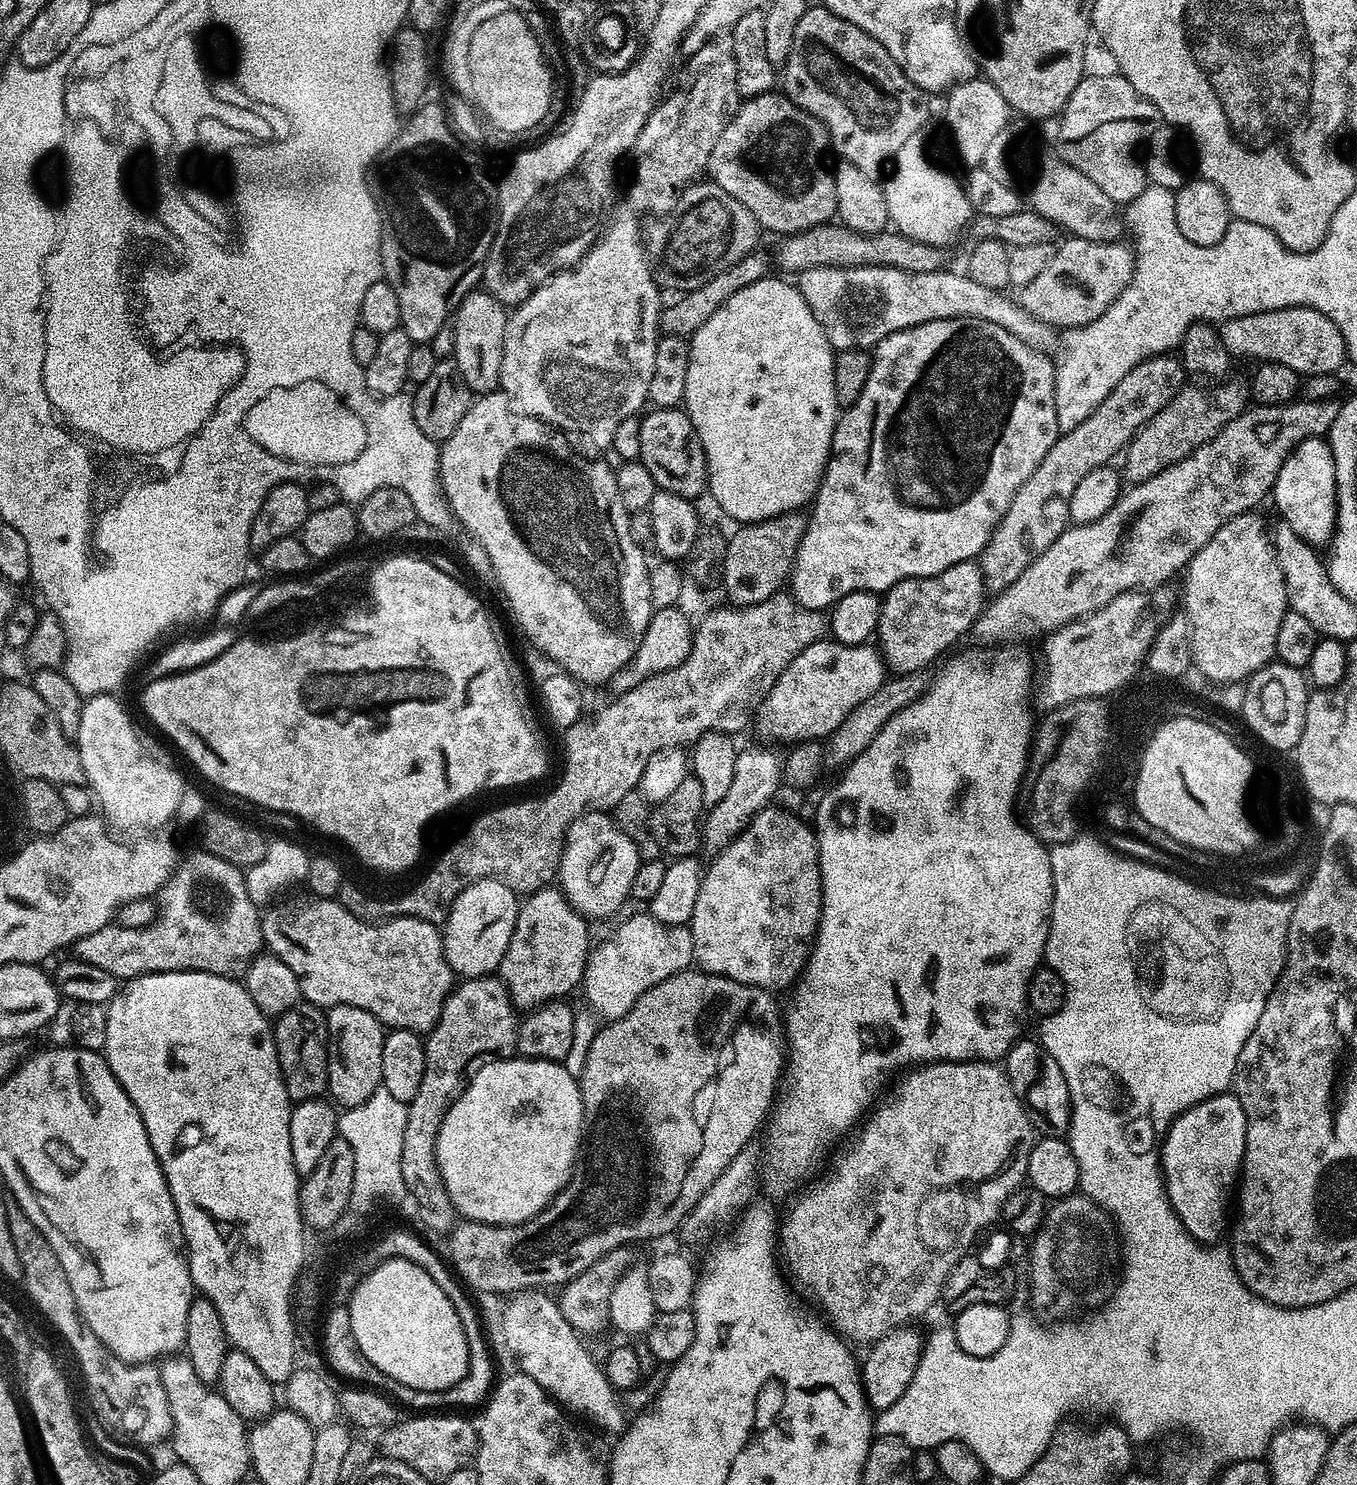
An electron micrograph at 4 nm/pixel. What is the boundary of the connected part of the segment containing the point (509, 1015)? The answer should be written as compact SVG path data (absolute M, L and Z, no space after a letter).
M493 974L461 979L444 999L438 1022L426 1034L426 1070L422 1070L418 1094L407 1104L406 1135L402 1138L402 1182L408 1196L416 1199L421 1208L421 1222L432 1232L451 1233L458 1223L458 1213L450 1202L450 1194L446 1194L436 1161L442 1118L446 1118L452 1103L464 1093L470 1069L477 1061L481 1058L508 1058L516 1052L517 1031L518 1010L512 1005L503 980Z

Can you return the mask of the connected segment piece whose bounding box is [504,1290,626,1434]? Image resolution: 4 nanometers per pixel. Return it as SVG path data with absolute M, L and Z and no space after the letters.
M544 1290L517 1292L509 1299L512 1301L504 1312L504 1340L520 1363L519 1371L534 1378L534 1382L545 1388L549 1396L569 1413L593 1420L597 1429L623 1433L626 1428L626 1408L618 1399L617 1389L606 1378L601 1361L596 1361L588 1353L581 1333L570 1326L559 1303L553 1297L551 1300L548 1294Z

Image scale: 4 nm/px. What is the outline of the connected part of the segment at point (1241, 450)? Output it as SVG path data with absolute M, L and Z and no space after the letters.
M1297 398L1291 404L1261 404L1249 407L1247 410L1241 412L1240 416L1231 420L1213 440L1206 442L1186 458L1182 458L1182 462L1178 462L1174 466L1170 466L1166 470L1154 474L1154 478L1144 480L1140 484L1131 485L1127 491L1117 498L1114 506L1110 506L1110 510L1106 510L1106 514L1102 514L1102 518L1098 518L1089 524L1073 523L1071 526L1065 528L1064 533L1054 542L1050 542L1050 546L1033 564L1028 564L1026 570L1022 570L1022 574L1018 574L1018 578L1006 591L993 595L987 601L984 611L980 613L980 617L977 618L975 624L972 626L971 639L976 639L980 643L977 645L980 646L1008 646L1013 643L1011 640L1028 640L1031 636L1042 635L1043 632L1055 634L1067 629L1069 626L1075 625L1077 622L1083 621L1084 617L1089 616L1092 612L1096 612L1102 606L1106 606L1114 598L1118 598L1118 594L1131 592L1133 589L1152 590L1157 586L1167 585L1169 583L1168 579L1175 572L1176 575L1183 573L1189 562L1194 558L1194 554L1198 554L1198 550L1202 550L1202 546L1206 546L1206 542L1210 542L1210 538L1214 538L1214 534L1218 534L1218 530L1222 525L1227 524L1228 521L1234 519L1236 516L1240 516L1243 512L1259 509L1259 504L1263 500L1267 501L1269 499L1274 482L1278 478L1278 470L1282 470L1282 462L1286 462L1288 455L1302 442L1306 442L1310 438L1327 437L1328 431L1334 426L1334 418L1338 418L1340 405L1341 401L1336 398L1330 400Z

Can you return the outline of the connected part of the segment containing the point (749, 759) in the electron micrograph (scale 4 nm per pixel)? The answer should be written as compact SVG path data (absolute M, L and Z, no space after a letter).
M756 746L737 753L733 781L721 802L711 805L702 828L702 846L710 854L721 852L748 828L754 816L767 807L783 781L783 759L768 748Z

